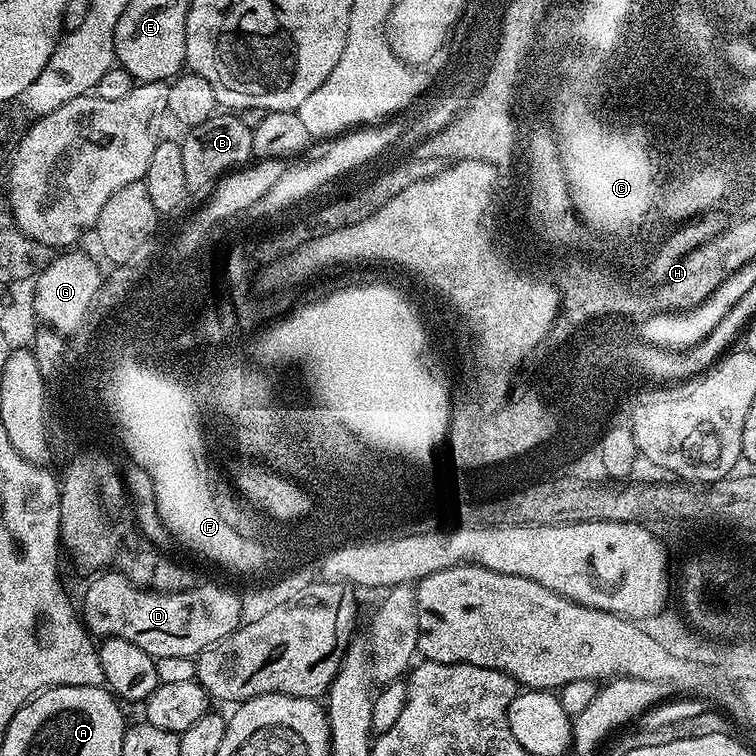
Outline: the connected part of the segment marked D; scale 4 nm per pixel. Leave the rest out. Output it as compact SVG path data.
M104 570L99 574L93 575L92 580L88 584L88 589L84 592L84 612L82 608L82 623L89 633L96 638L122 638L126 642L134 642L134 646L138 646L138 650L146 650L146 654L150 654L154 658L161 656L187 656L197 657L200 653L205 652L207 648L212 647L213 644L218 643L220 640L225 640L228 635L242 623L240 617L240 600L228 588L223 588L220 584L204 584L204 582L197 583L194 588L187 588L181 592L149 592L147 588L139 588L130 583L127 578L120 572L115 570Z

